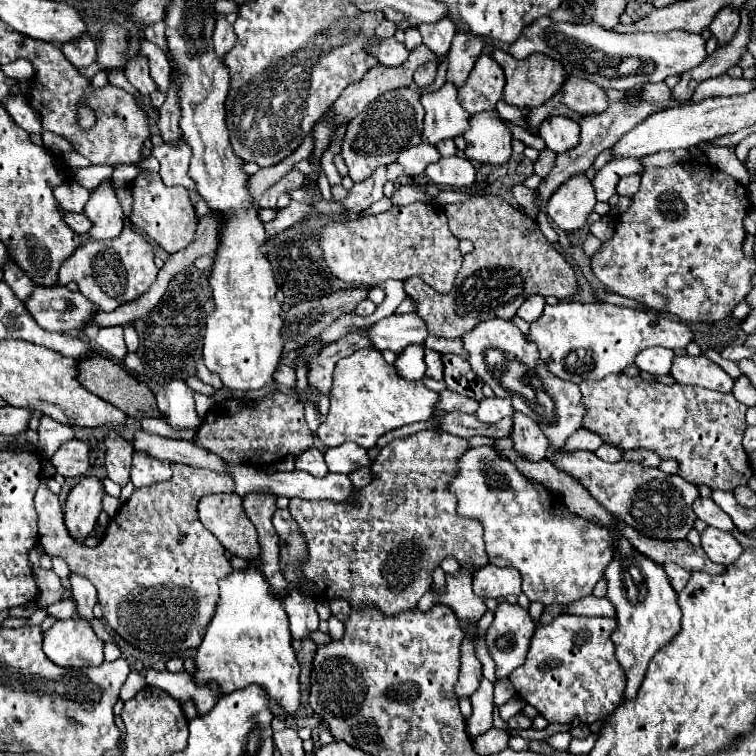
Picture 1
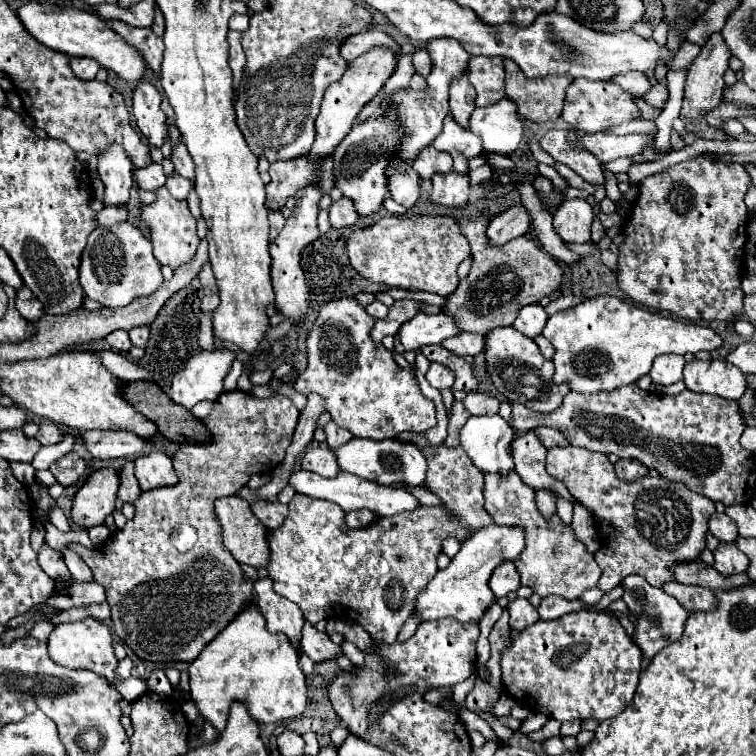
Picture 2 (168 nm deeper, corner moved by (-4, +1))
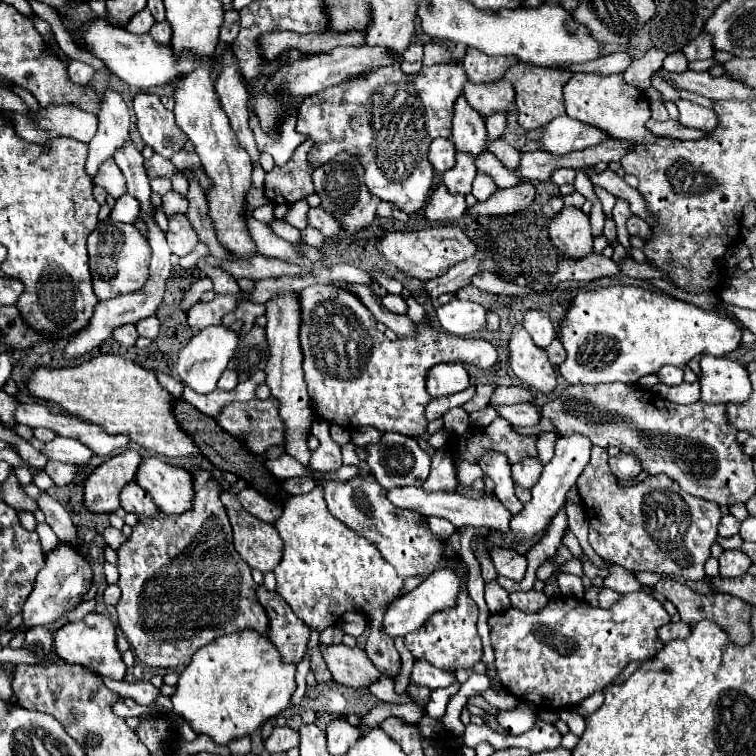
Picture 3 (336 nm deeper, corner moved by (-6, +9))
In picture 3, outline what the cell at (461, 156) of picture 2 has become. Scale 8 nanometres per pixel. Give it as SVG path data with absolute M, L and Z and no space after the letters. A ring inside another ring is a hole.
M457 150L455 160L457 160L457 164L443 174L443 184L449 186L451 192L469 194L471 192L471 182L477 174L477 168L473 164L475 158L471 154L465 154L465 152Z

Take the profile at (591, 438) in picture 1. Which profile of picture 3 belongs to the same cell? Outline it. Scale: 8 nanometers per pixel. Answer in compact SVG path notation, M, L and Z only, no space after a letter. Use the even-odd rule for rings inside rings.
M521 402L513 406L495 406L495 410L499 412L501 418L505 418L515 426L537 426L541 422L541 416L537 408L531 406L531 402Z

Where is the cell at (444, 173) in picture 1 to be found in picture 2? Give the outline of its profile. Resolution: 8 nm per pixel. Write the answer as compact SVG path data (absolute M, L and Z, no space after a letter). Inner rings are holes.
M435 174L431 178L431 202L447 208L463 208L469 198L469 176L465 174Z

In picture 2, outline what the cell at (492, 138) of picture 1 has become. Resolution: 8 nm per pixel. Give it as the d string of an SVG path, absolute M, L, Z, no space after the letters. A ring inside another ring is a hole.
M501 98L487 108L475 108L469 122L471 132L483 140L483 150L487 152L509 156L523 138L517 104L509 98Z

